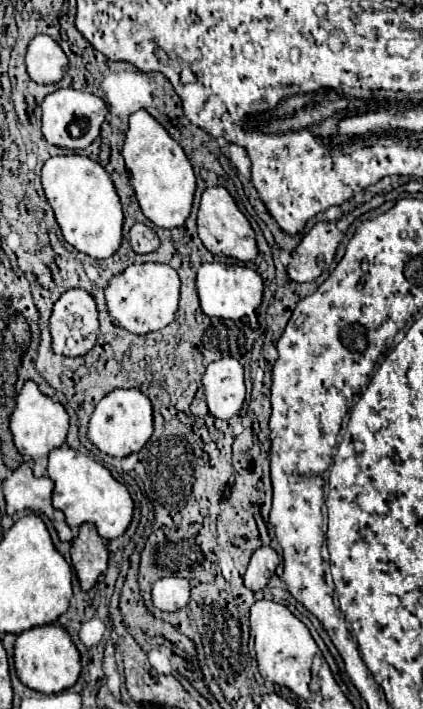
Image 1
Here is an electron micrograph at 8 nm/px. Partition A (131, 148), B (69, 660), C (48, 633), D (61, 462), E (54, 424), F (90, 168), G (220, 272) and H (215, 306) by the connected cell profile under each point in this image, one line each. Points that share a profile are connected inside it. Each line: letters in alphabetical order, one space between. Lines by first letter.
A
B C
D
E
F
G H

